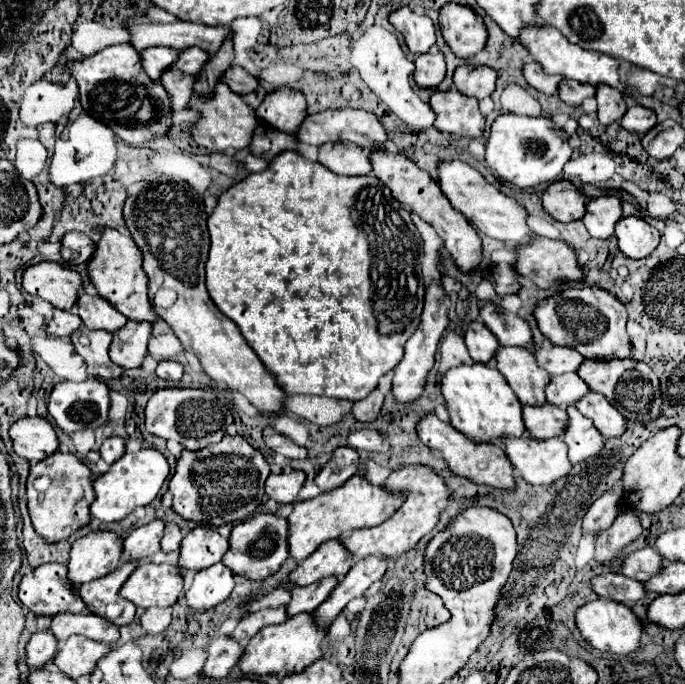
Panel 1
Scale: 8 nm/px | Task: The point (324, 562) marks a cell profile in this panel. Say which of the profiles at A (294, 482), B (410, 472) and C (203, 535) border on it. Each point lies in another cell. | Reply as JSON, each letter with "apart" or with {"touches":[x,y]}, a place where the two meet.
{"A":"apart","B":{"touches":[347,549]},"C":"apart"}

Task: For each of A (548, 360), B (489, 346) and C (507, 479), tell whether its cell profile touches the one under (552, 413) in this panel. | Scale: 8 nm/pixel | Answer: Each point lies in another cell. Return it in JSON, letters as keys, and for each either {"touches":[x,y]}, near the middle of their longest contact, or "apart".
{"A":"apart","B":"apart","C":"apart"}

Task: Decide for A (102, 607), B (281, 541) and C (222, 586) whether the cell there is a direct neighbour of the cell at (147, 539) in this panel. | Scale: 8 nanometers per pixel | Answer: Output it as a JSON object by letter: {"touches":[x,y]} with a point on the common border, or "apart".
{"A":{"touches":[131,560]},"B":"apart","C":"apart"}

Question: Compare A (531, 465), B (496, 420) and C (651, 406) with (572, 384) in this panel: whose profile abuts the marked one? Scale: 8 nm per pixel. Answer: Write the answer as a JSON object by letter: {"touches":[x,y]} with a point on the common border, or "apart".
{"A":"apart","B":"apart","C":{"touches":[582,379]}}

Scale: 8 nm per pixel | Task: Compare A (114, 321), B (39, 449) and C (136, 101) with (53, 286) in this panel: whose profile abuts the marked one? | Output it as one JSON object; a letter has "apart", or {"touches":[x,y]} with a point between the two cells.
{"A":{"touches":[76,298]},"B":"apart","C":"apart"}

